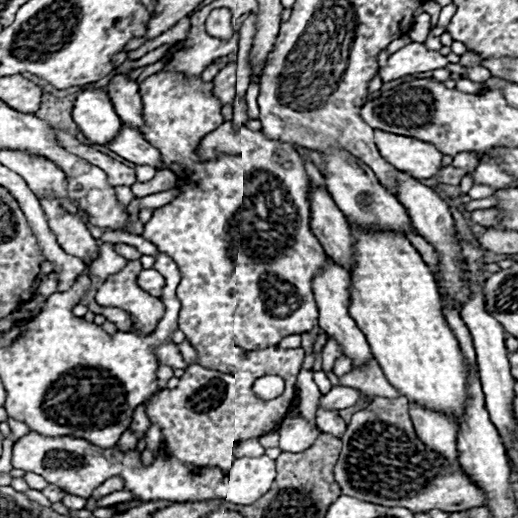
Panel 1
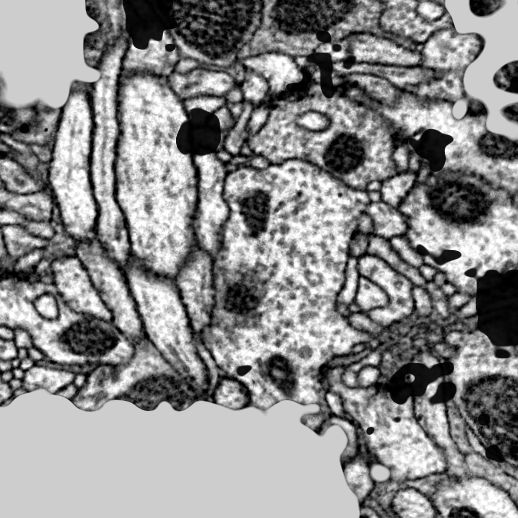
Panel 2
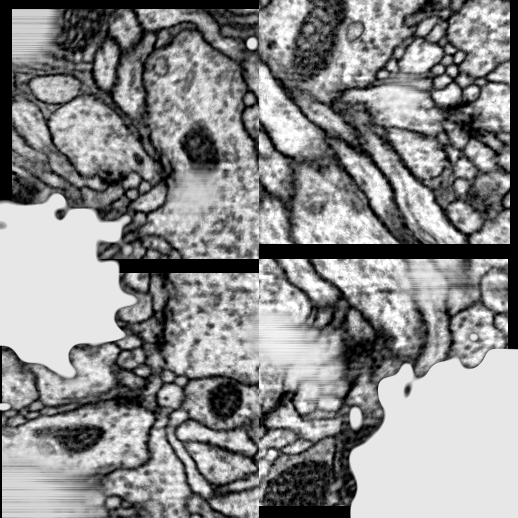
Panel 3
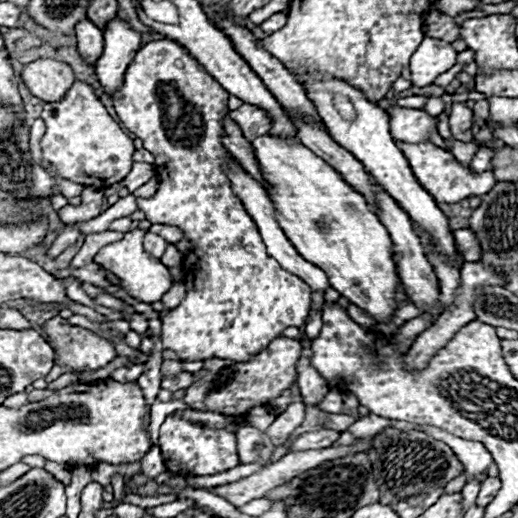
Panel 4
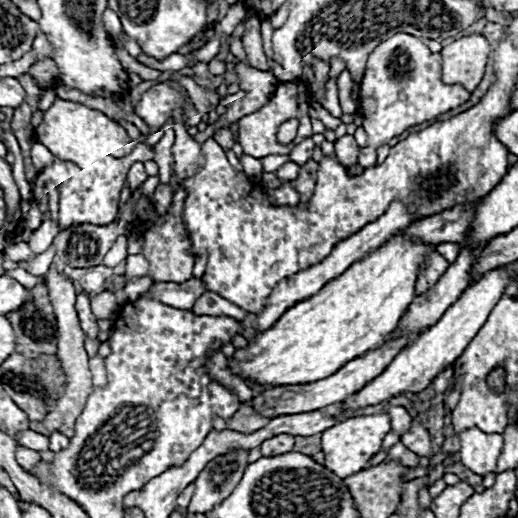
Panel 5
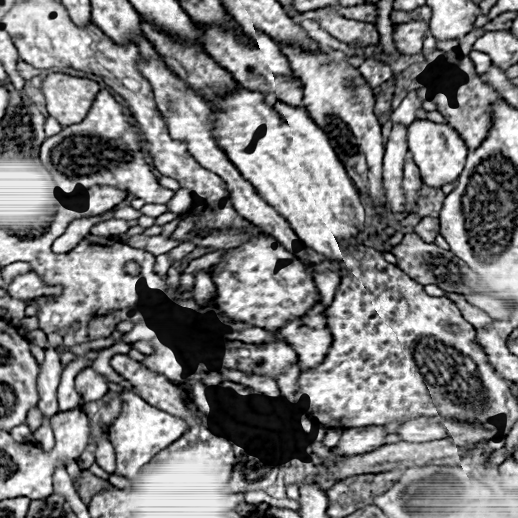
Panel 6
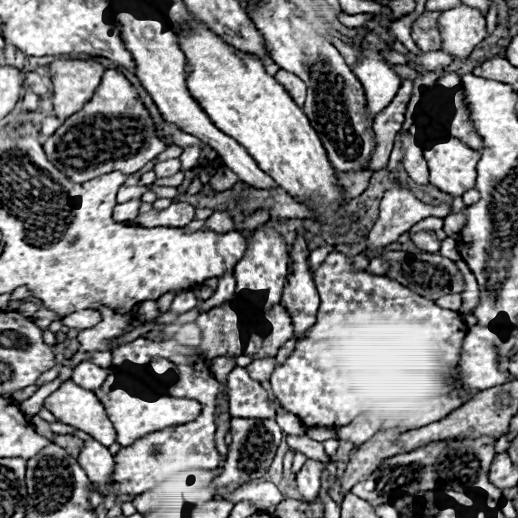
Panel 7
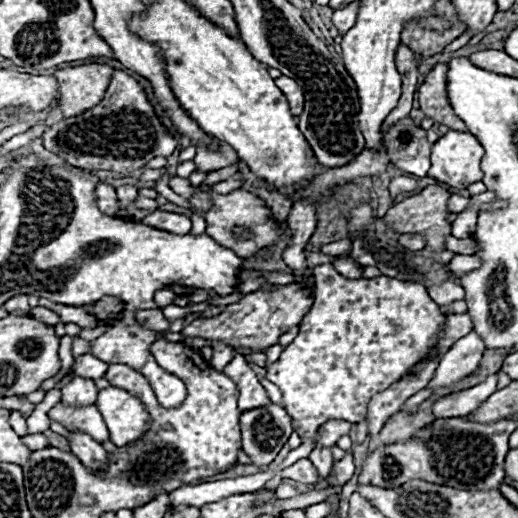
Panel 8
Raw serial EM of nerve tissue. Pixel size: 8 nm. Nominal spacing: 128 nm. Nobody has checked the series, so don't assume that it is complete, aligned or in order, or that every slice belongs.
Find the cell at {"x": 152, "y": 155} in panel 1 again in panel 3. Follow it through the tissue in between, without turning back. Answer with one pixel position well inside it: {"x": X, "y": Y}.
{"x": 130, "y": 96}

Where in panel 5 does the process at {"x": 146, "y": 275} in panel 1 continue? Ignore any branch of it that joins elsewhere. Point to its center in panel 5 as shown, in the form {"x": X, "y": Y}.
{"x": 298, "y": 156}

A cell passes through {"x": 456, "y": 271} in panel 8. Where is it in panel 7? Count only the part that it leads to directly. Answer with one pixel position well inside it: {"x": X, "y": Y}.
{"x": 471, "y": 298}

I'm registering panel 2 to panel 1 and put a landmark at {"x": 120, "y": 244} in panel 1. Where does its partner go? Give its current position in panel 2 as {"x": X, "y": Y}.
{"x": 379, "y": 335}

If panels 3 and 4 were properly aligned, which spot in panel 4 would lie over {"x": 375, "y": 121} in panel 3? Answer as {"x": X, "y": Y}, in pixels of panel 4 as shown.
{"x": 382, "y": 141}

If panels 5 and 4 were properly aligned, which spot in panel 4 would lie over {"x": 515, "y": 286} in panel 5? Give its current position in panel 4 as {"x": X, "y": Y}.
{"x": 281, "y": 27}

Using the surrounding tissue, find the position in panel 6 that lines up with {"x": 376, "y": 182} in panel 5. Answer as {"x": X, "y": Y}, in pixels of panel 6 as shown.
{"x": 189, "y": 182}

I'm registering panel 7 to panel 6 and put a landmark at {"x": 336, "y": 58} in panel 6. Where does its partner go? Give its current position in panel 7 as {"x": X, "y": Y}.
{"x": 335, "y": 70}

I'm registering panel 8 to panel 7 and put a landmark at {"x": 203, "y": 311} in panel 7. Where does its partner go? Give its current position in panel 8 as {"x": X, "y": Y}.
{"x": 195, "y": 316}

